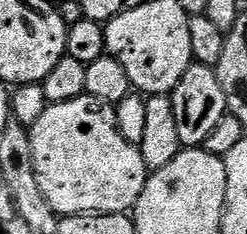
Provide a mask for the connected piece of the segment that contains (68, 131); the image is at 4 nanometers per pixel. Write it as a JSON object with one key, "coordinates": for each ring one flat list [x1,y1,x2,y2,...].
{"coordinates":[[87,95,71,102,50,104,47,110,43,110,43,118,39,118,39,122,35,122,29,129,29,137,35,162,35,178,39,178,39,190,43,190,43,198,51,202,59,217,125,214,141,197,147,169,140,147,129,142,117,128,117,110,114,105]]}

